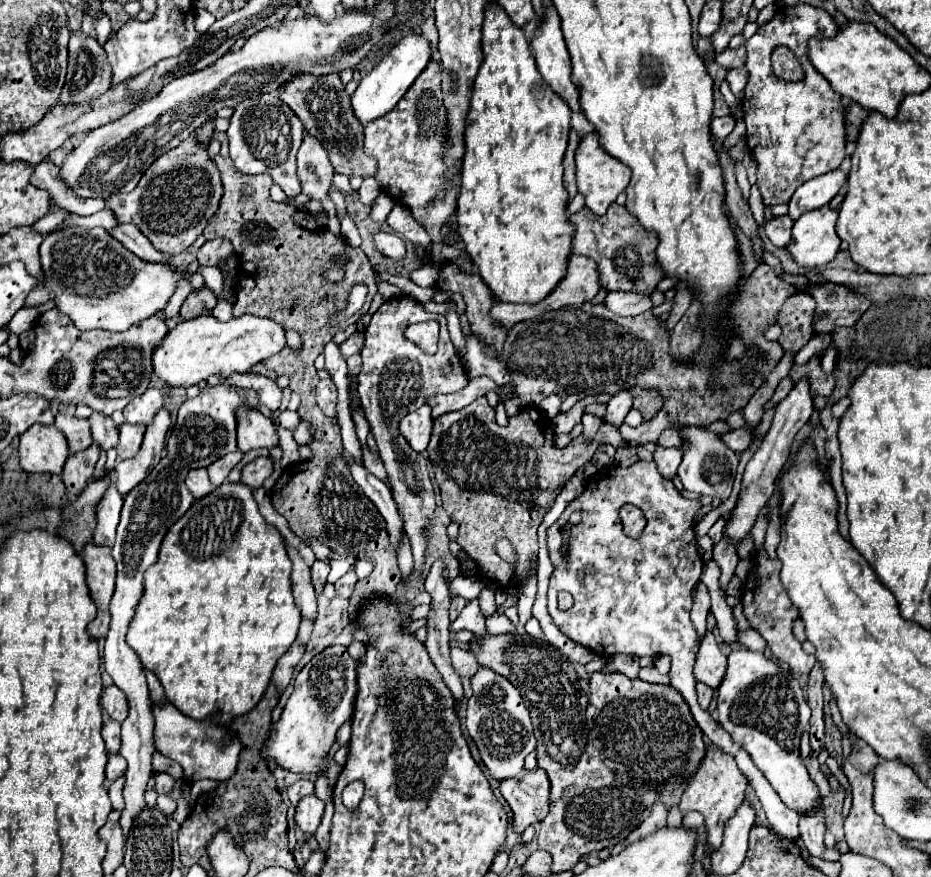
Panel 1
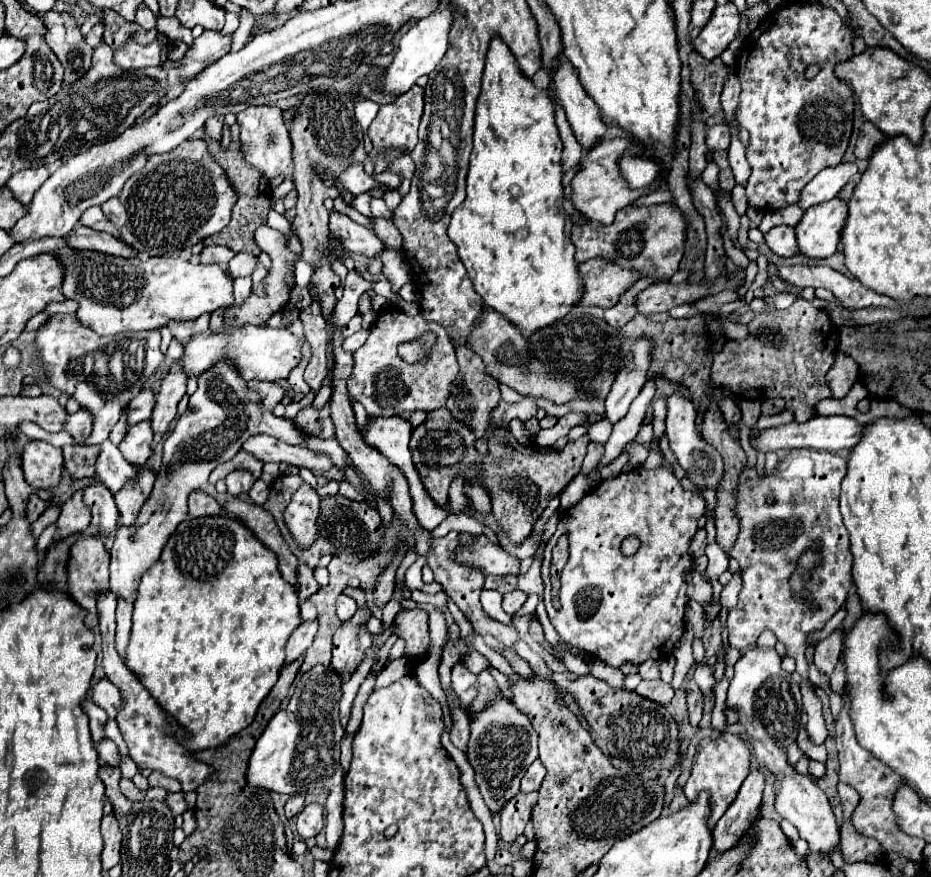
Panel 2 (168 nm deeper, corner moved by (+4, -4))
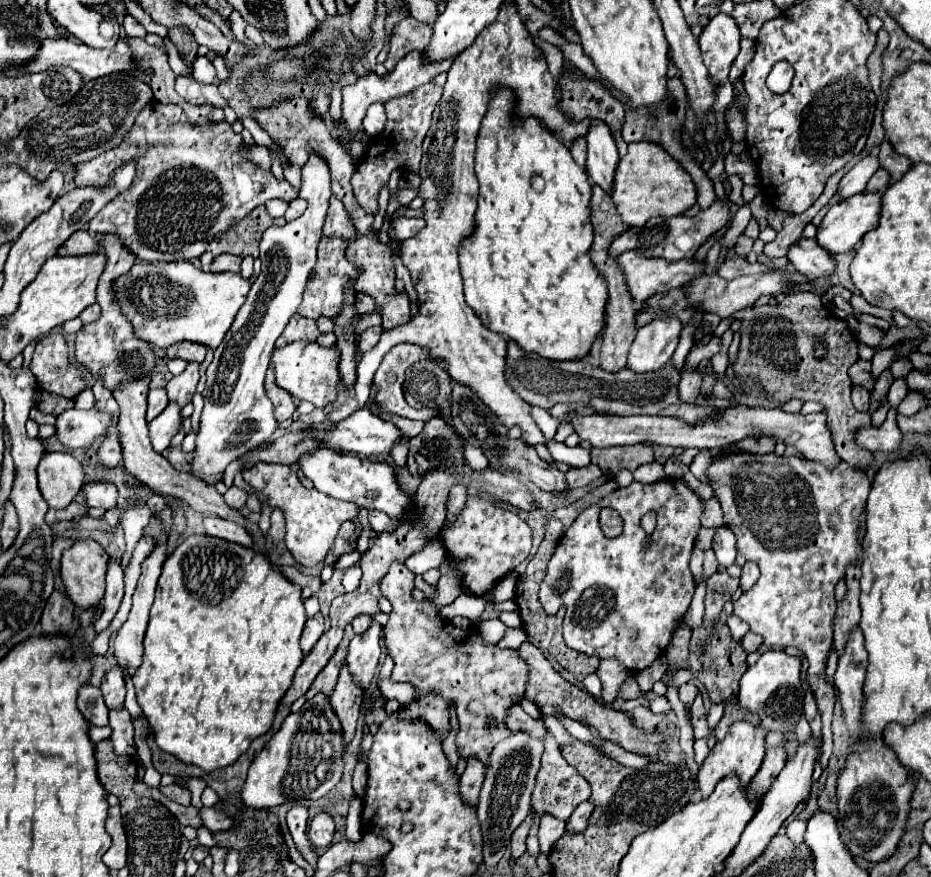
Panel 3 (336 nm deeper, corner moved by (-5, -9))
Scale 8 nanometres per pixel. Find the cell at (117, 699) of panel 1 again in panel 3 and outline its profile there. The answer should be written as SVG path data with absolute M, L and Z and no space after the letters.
M114 667L112 671L106 673L106 677L102 679L102 693L108 709L124 709L126 689L124 689L124 677L120 667Z

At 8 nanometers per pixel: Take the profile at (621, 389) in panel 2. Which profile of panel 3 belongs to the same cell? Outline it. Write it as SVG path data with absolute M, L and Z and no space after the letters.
M654 319L652 323L644 325L630 347L628 353L628 367L634 373L648 373L654 369L662 369L668 359L672 357L678 339L680 339L682 325L678 319Z

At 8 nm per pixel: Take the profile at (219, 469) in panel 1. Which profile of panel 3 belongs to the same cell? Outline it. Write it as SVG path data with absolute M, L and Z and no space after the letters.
M256 463L250 469L242 471L244 481L254 487L260 497L268 497L272 509L280 507L286 513L286 545L294 559L302 563L304 567L316 567L326 559L326 553L330 551L330 545L334 543L338 529L344 521L352 521L358 513L358 505L338 501L326 493L320 493L318 489L306 489L294 471L286 465L274 465L274 463Z

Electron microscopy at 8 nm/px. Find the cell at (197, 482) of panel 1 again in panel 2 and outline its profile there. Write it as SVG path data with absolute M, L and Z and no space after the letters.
M191 492L189 494L189 516L191 518L205 518L205 516L219 516L221 506L205 492Z

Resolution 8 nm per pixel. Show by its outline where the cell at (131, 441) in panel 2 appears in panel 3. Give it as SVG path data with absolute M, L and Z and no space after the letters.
M168 403L168 407L160 413L160 417L148 423L150 441L156 453L164 453L168 449L170 439L176 435L180 423L182 417L180 417L180 407L176 403Z

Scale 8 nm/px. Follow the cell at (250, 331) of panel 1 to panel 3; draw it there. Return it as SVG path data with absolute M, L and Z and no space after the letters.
M294 341L286 347L274 349L270 355L270 367L276 373L278 387L286 389L296 399L306 399L316 407L324 407L336 399L336 385L340 381L338 375L338 349L326 349L312 341Z

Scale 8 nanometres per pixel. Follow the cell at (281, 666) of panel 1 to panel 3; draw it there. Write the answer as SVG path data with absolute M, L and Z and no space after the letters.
M318 613L306 621L306 627L300 637L300 647L302 647L304 655L310 653L310 649L316 645L316 641L322 637L322 633L324 633L324 617L322 617L322 613Z

